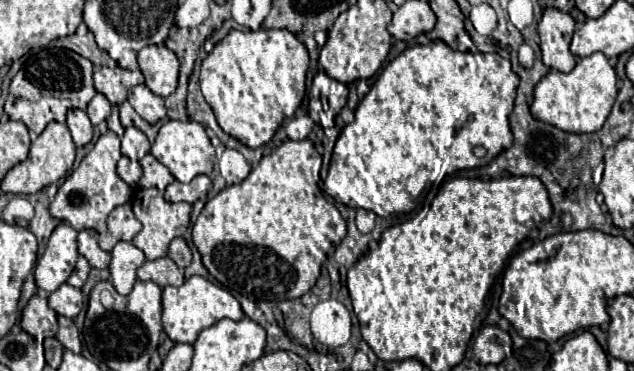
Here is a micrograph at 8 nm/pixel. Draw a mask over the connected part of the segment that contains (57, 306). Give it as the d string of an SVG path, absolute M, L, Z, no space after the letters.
M62 283L50 297L48 297L48 305L58 313L58 315L64 315L64 317L70 317L74 319L80 309L82 309L82 291L68 285L68 283Z

